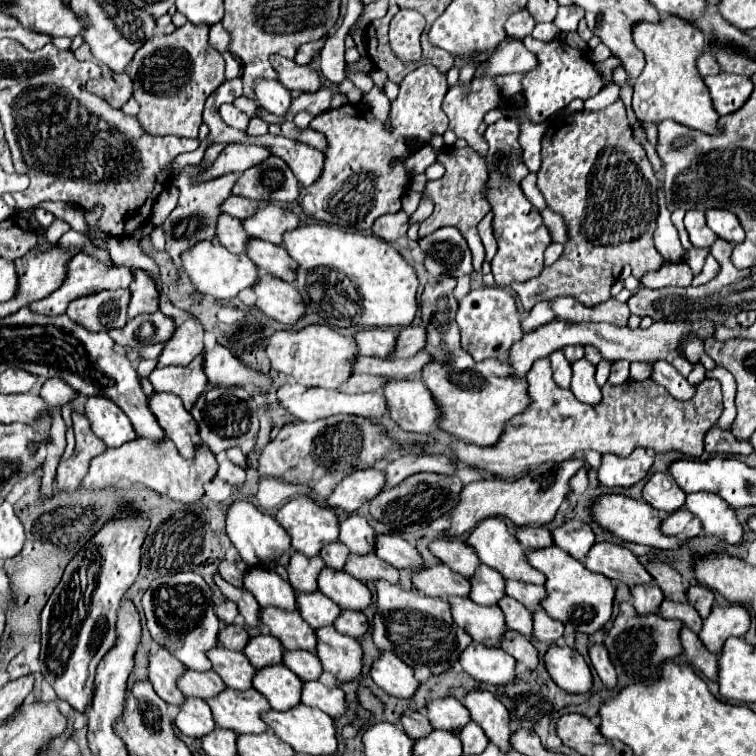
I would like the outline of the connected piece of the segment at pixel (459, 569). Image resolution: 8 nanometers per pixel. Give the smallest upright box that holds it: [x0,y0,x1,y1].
[429,538,479,578]

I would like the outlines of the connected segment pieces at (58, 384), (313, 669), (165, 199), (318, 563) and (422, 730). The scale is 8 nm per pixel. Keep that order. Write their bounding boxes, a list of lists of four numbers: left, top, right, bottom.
[[39,378,79,408],[283,650,323,682],[151,186,177,226],[287,552,325,592],[401,710,433,740]]

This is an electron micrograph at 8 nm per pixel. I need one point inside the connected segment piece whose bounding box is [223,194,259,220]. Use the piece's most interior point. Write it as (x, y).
(236, 206)

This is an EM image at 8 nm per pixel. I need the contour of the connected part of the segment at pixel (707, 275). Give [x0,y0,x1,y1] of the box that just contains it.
[693,256,719,286]

